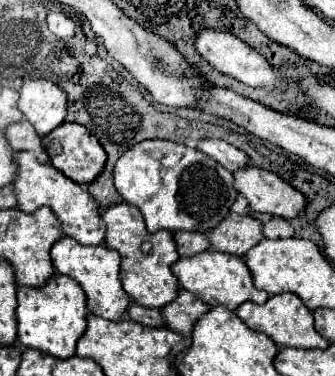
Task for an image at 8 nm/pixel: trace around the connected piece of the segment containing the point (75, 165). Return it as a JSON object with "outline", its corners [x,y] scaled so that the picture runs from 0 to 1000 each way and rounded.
{"outline":[[[191,324],[167,351],[149,351],[143,362],[125,367],[131,378],[131,394],[149,415],[149,431],[167,452],[179,452],[185,463],[197,463],[209,479],[233,484],[233,489],[269,489],[281,484],[299,457],[310,452],[316,441],[316,404],[310,394],[299,388],[299,378],[239,330],[203,330]]]}

